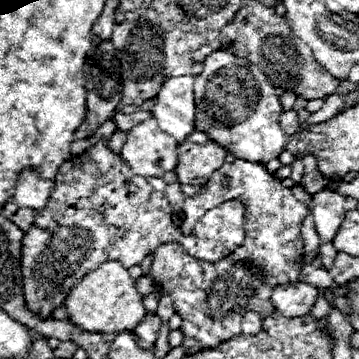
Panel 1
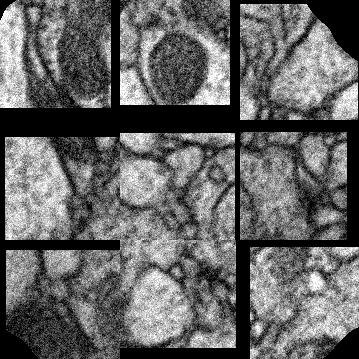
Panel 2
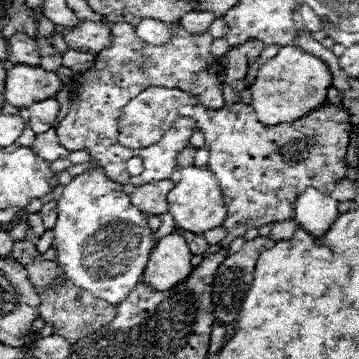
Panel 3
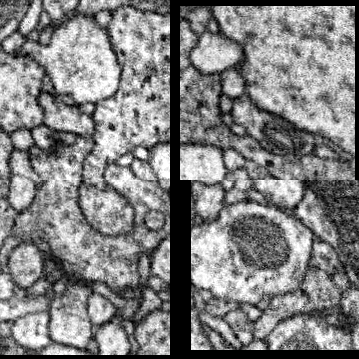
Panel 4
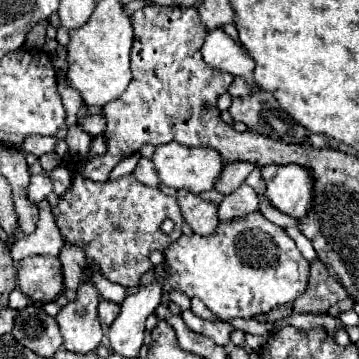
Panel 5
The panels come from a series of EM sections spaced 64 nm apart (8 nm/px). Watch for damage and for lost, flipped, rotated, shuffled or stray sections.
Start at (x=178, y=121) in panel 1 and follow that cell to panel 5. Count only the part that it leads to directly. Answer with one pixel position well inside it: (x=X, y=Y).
(x=291, y=191)

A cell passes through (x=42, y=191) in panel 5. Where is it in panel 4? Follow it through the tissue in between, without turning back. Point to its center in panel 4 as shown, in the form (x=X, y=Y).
(x=22, y=188)

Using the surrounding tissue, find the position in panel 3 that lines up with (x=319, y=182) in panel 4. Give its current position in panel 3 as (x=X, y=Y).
(x=172, y=308)

